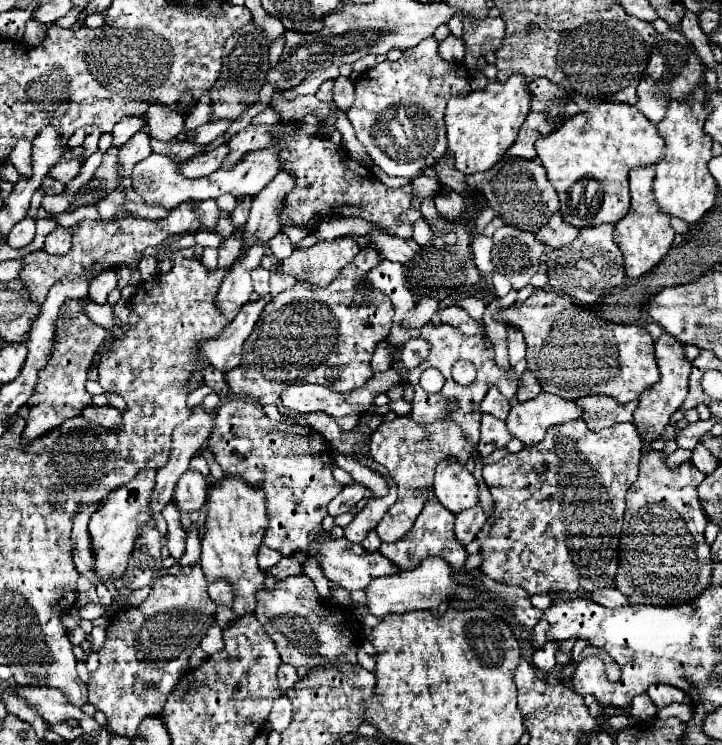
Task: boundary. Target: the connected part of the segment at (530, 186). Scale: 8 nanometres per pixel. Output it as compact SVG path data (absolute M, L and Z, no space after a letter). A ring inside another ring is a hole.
M506 159L494 165L494 169L486 173L474 173L466 177L466 183L472 187L480 187L488 205L494 213L504 219L506 225L536 233L544 227L550 217L558 211L558 195L546 177L546 169L540 161L522 161L522 159Z

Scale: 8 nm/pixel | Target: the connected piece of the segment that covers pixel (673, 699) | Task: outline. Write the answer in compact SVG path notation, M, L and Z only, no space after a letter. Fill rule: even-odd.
M650 685L648 695L656 707L666 707L670 703L690 703L690 697L682 693L682 689L674 689L672 685Z

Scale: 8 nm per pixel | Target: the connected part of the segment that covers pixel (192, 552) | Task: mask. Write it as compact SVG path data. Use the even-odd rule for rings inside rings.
M192 524L188 541L186 541L186 555L182 555L182 557L178 559L178 565L180 565L180 567L186 567L186 565L198 561L198 555L200 555L200 553L198 553L198 541L200 541L198 536L198 525Z

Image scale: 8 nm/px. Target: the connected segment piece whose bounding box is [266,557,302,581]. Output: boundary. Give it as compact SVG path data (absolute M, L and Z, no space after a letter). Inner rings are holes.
M284 557L284 559L278 563L278 567L276 567L276 569L272 567L266 575L272 575L274 579L282 581L286 575L302 575L302 565L300 565L300 561L296 561L294 557Z

